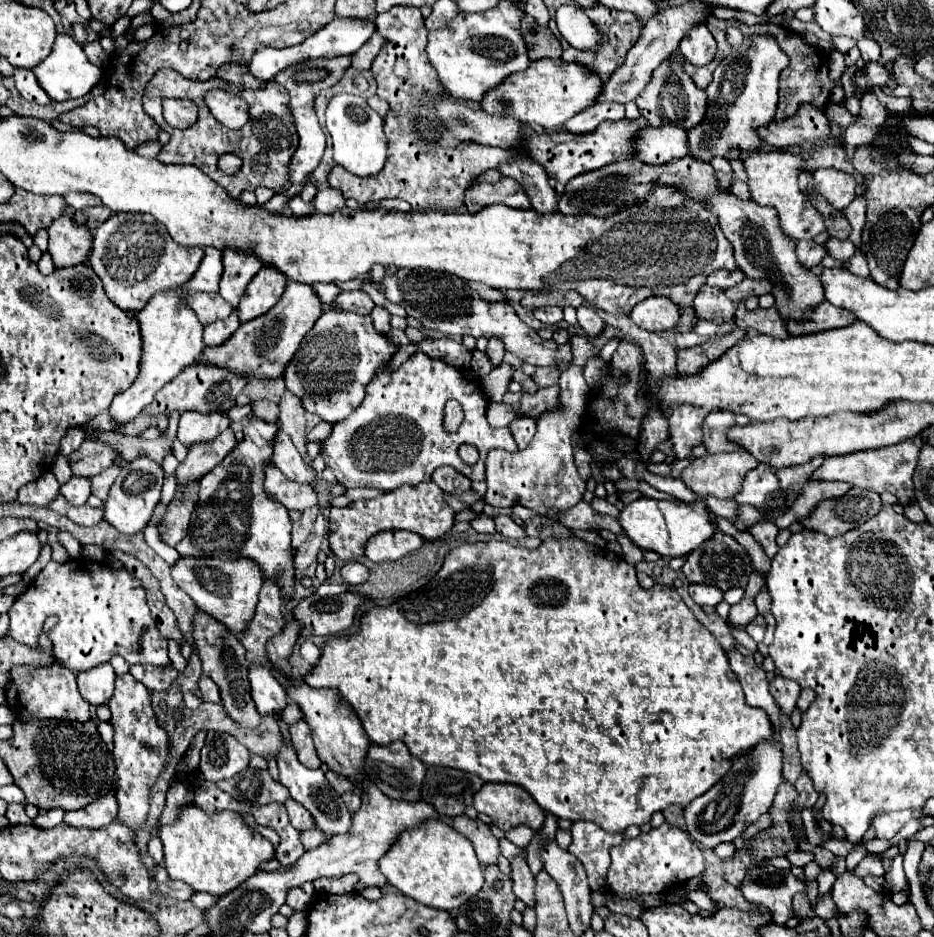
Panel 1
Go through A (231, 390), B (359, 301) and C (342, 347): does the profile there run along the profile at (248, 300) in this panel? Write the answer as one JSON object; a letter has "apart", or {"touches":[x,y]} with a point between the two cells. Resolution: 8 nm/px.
{"A":"apart","B":"apart","C":"apart"}

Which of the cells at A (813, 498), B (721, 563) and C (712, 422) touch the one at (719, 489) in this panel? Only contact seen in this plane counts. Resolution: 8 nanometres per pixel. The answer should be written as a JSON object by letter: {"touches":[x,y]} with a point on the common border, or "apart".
{"A":"apart","B":"apart","C":{"touches":[726,451]}}

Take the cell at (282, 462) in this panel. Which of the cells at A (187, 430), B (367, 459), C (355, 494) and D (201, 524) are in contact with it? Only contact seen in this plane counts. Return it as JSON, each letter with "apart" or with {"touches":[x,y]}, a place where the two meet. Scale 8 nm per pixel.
{"A":"apart","B":"apart","C":"apart","D":{"touches":[272,444]}}

